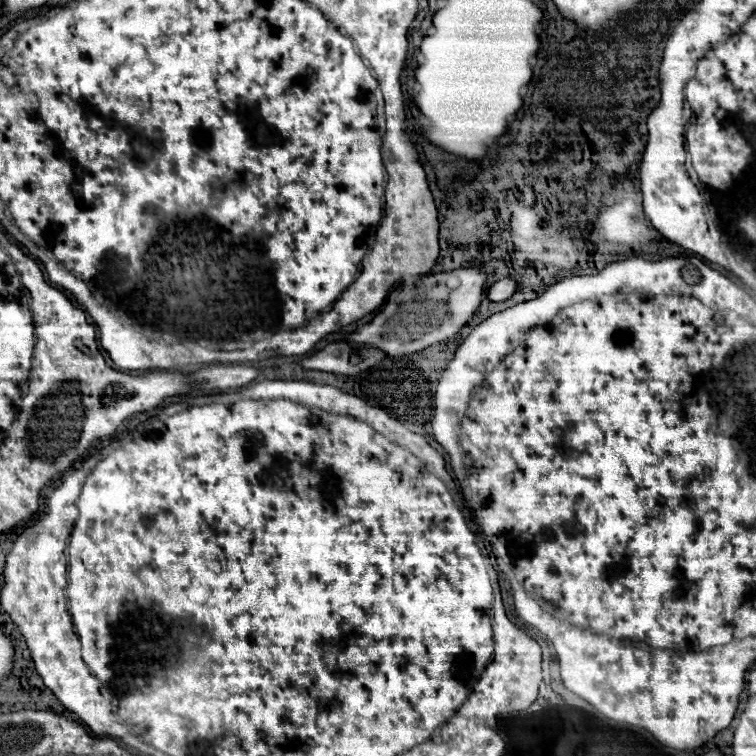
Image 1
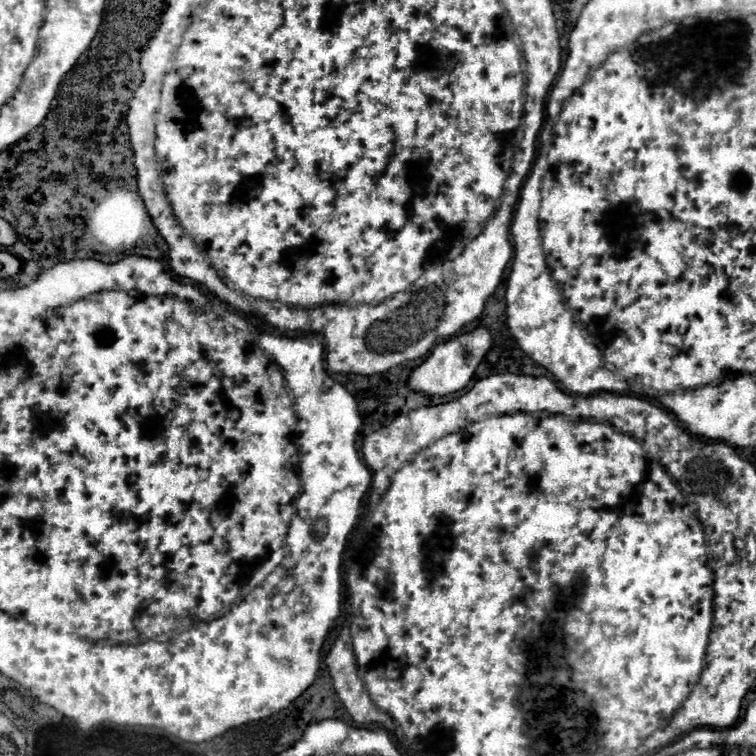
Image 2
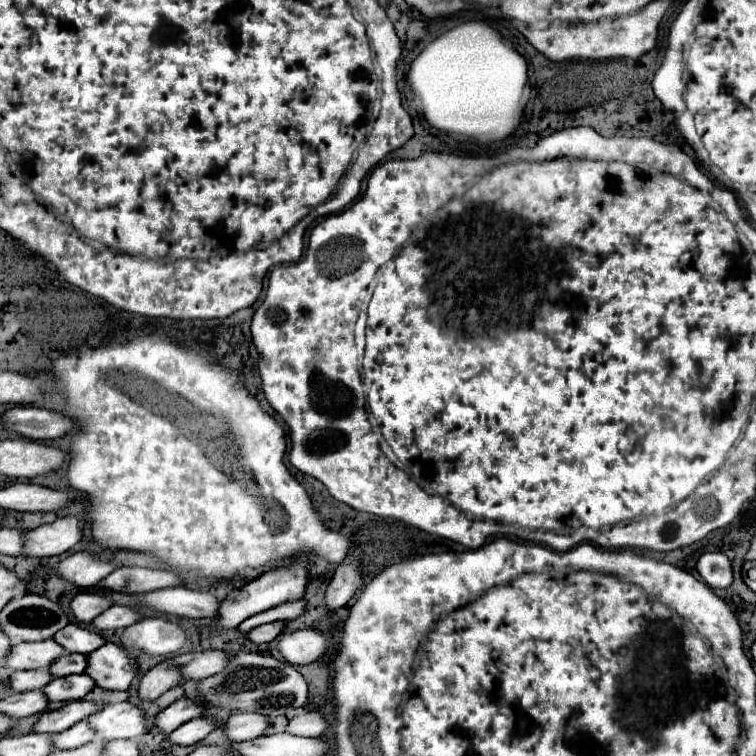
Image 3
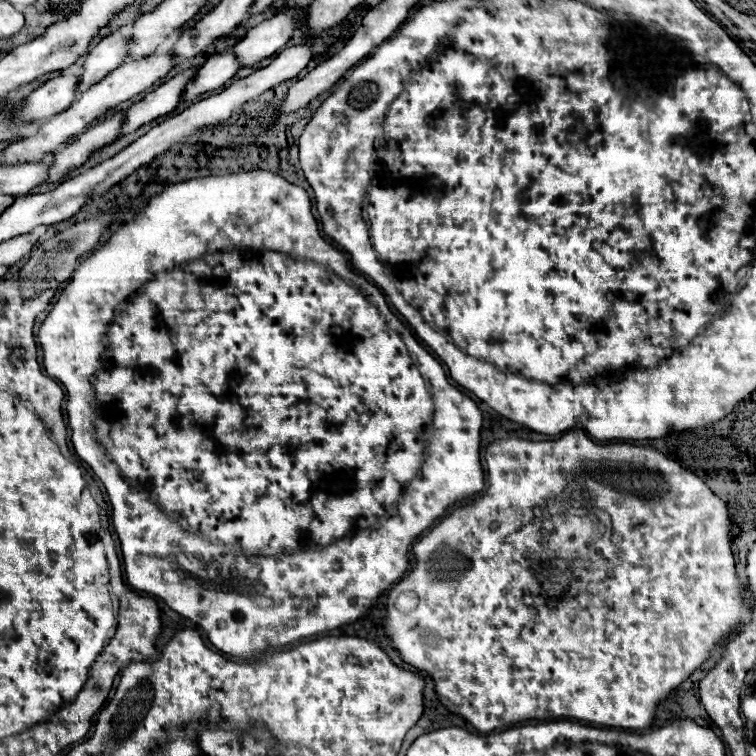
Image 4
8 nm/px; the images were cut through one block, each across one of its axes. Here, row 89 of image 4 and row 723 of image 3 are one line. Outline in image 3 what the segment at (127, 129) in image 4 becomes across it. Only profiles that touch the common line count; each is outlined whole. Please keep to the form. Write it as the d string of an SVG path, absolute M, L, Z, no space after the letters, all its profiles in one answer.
M184 696L184 698L176 700L174 704L170 704L166 710L162 710L162 712L156 716L156 726L158 726L162 732L170 734L170 732L174 732L178 726L186 724L188 720L194 720L194 718L202 716L204 710L206 710L206 708L204 708L198 700L192 700L192 698L186 698L186 696Z

